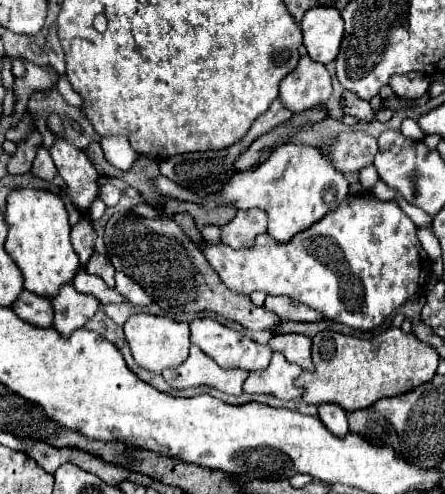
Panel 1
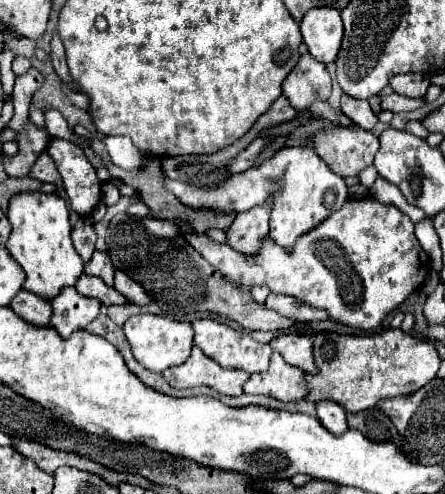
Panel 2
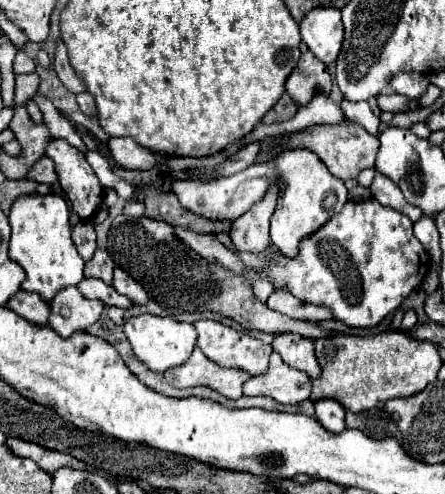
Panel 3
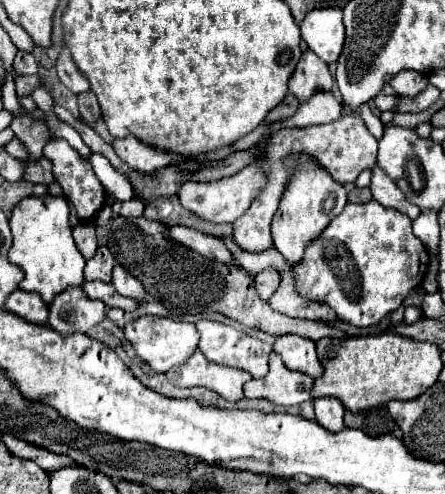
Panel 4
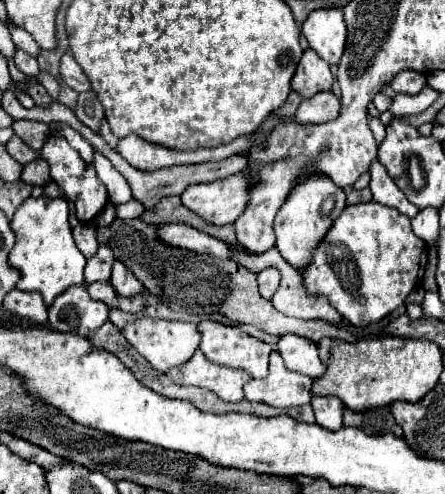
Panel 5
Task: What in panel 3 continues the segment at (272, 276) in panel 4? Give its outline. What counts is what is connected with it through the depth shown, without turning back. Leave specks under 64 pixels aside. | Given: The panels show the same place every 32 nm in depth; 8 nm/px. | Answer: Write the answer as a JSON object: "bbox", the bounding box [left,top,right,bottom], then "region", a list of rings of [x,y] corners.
{"bbox":[252,280,274,302],"region":[[[260,280],[256,284],[252,284],[252,290],[254,290],[254,296],[260,300],[260,302],[266,302],[266,298],[274,292],[272,284],[268,284],[268,280]]]}

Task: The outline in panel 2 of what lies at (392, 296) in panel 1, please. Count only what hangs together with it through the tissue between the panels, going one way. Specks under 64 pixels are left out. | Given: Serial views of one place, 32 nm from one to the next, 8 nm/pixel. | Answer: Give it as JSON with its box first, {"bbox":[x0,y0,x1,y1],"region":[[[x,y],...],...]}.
{"bbox":[184,194,428,330],"region":[[[372,194],[362,198],[348,198],[338,212],[332,212],[322,224],[302,234],[292,250],[286,250],[266,238],[256,254],[242,254],[232,250],[228,244],[212,242],[204,234],[184,236],[230,284],[236,284],[240,290],[266,286],[274,294],[288,294],[312,308],[326,310],[332,320],[360,330],[378,328],[382,320],[392,310],[396,310],[414,290],[418,290],[428,276],[428,262],[424,262],[426,254],[416,240],[412,220],[408,220],[408,216],[404,216],[394,204],[382,204]]]}

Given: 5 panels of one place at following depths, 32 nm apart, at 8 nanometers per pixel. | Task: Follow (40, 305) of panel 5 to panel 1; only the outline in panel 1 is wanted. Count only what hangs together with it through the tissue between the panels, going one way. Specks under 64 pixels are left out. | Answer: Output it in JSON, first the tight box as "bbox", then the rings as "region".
{"bbox":[12,290,54,328],"region":[[[24,290],[16,304],[12,306],[12,310],[26,322],[40,326],[40,328],[52,328],[52,320],[54,320],[54,310],[50,304],[50,298],[38,296],[34,292]]]}

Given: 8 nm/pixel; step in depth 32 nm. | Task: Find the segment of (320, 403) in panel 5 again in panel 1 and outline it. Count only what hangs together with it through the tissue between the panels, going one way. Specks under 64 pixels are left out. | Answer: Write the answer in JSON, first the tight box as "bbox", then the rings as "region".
{"bbox":[318,404,348,436],"region":[[[322,404],[318,406],[318,418],[324,422],[324,426],[336,434],[336,436],[346,436],[348,434],[348,418],[346,410],[334,404]]]}

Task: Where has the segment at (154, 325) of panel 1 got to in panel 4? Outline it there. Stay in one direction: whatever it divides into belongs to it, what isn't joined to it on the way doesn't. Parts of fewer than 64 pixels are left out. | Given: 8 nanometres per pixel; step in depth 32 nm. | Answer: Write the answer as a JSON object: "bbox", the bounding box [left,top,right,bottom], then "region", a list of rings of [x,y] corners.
{"bbox":[124,316,198,372],"region":[[[140,316],[124,326],[126,340],[132,344],[138,358],[142,358],[154,372],[166,372],[174,366],[180,366],[192,356],[198,346],[196,326],[190,322],[176,322],[172,318],[156,318],[156,316]]]}

